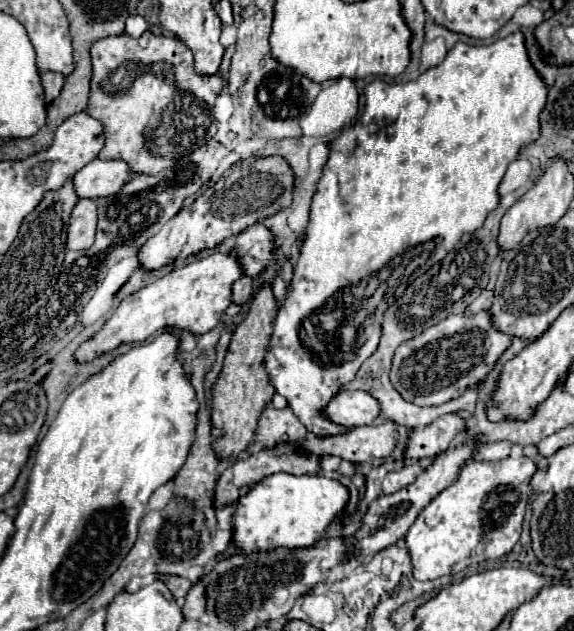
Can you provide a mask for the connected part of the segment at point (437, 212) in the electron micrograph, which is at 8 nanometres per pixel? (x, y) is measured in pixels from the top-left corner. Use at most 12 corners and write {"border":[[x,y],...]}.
{"border":[[520,32],[364,88],[330,142],[266,372],[308,432],[380,332],[304,320],[430,270],[540,136]]}

